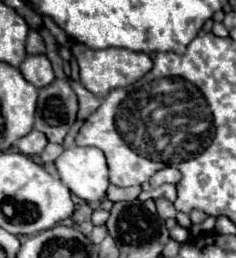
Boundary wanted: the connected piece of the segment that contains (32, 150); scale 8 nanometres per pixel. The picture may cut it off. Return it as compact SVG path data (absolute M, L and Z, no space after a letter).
M32 130L30 134L26 134L26 136L22 136L18 140L18 150L22 154L26 154L26 156L34 156L36 158L44 150L46 144L48 144L46 136L42 132L38 132L38 130Z

